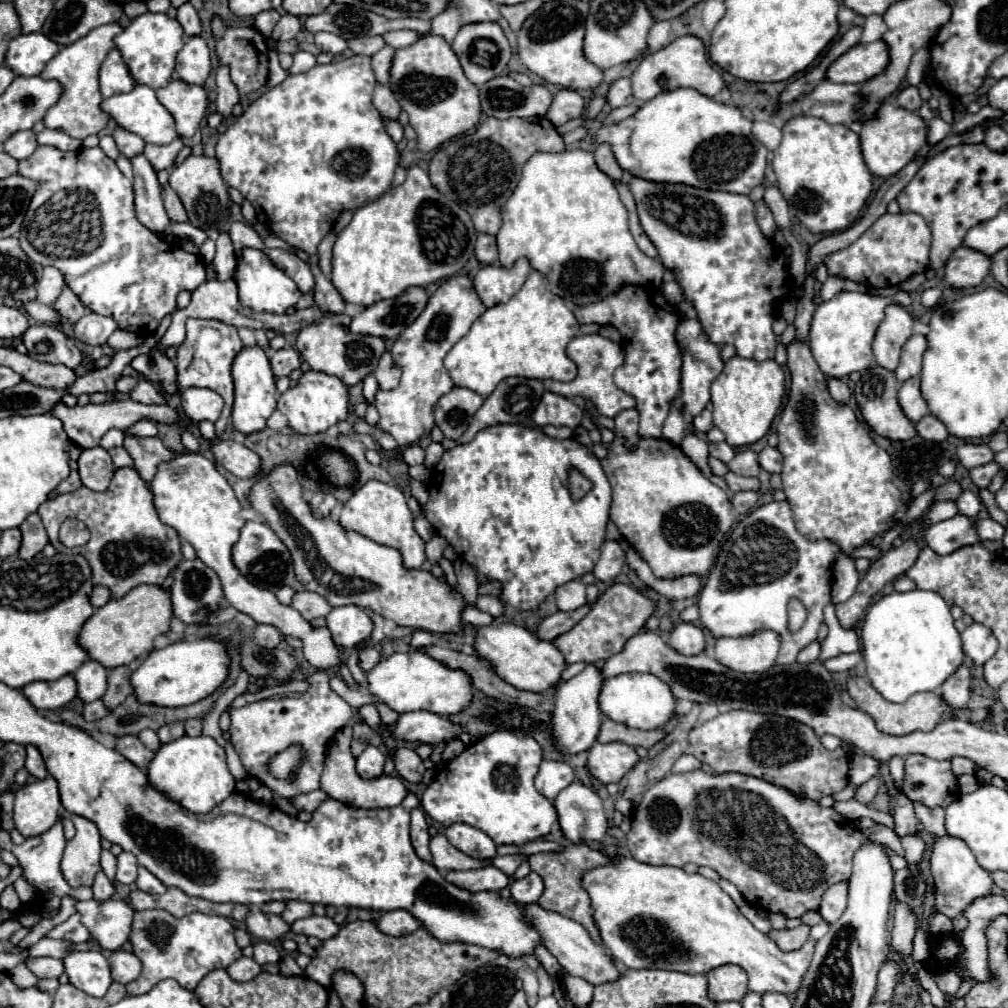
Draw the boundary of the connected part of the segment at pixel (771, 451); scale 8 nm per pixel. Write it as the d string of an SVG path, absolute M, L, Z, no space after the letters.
M766 446L760 454L758 454L758 464L760 468L764 468L766 472L774 474L774 472L780 472L782 470L782 454L778 452L778 448L772 448L772 446Z

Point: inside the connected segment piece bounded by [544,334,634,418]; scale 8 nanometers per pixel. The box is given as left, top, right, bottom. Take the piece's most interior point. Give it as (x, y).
(597, 357)

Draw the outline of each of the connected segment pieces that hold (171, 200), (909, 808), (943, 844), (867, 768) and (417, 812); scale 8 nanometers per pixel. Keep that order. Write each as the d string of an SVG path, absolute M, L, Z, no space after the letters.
M160 170L160 172L158 172L158 180L160 180L160 184L162 184L164 208L166 208L168 216L170 216L170 220L172 220L172 222L186 222L186 220L188 220L186 210L184 210L180 198L176 196L176 192L174 192L174 190L170 188L170 184L168 184L168 170Z
M896 792L896 806L893 808L894 832L898 836L908 836L918 830L918 818L914 814L914 806L908 798L902 798L902 794Z
M944 836L944 838L938 838L934 842L932 858L930 858L930 872L932 872L934 886L938 890L938 894L936 894L936 908L942 914L946 914L950 920L954 920L958 914L962 914L966 910L966 906L972 904L976 898L992 894L994 882L992 882L990 872L986 872L976 862L974 854L966 846L966 842L962 842L960 838Z
M852 754L850 758L850 784L862 786L878 774L878 762L866 754Z
M420 808L412 810L412 828L410 828L410 838L412 838L412 846L418 854L420 860L424 862L432 862L432 854L428 850L428 842L430 842L430 834L428 834L428 824L426 824L426 816Z

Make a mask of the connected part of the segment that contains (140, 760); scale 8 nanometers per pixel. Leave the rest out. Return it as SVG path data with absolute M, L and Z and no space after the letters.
M124 736L124 738L118 738L116 740L116 750L126 756L130 762L134 762L138 768L148 768L148 764L152 762L154 758L154 752L150 752L142 742L140 738L136 736Z

